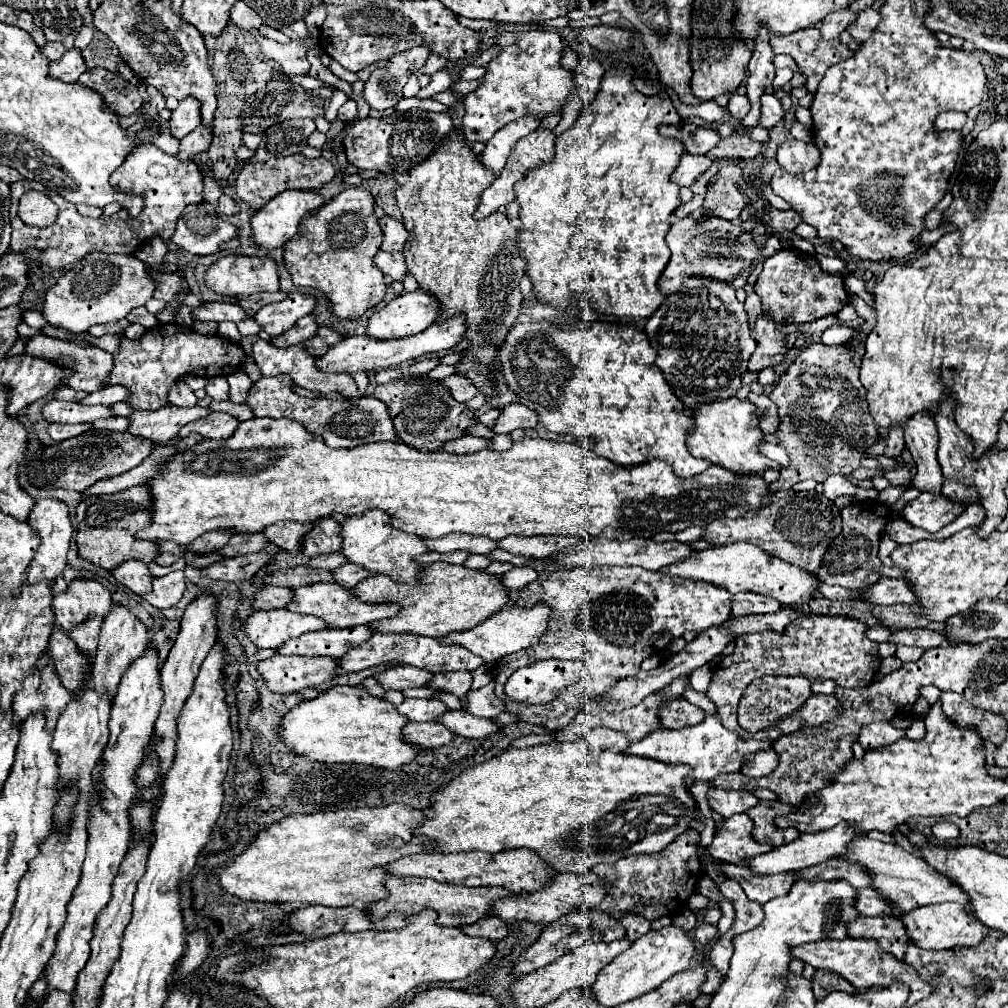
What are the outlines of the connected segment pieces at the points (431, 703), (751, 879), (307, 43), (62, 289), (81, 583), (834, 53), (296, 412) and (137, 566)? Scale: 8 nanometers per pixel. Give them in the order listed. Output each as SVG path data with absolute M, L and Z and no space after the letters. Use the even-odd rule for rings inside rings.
M405 699L397 709L409 721L431 721L441 717L441 713L447 711L447 705L439 699Z
M719 863L719 865L721 865L721 869L725 871L727 877L737 879L741 883L741 887L747 893L749 899L757 901L761 905L775 897L787 894L795 882L793 871L769 876L756 876L751 871L743 869L743 867L737 867L733 863ZM765 879L769 879L769 881L777 879L779 883L777 885L775 883L765 883Z
M251 29L251 35L259 43L261 53L265 57L269 57L271 61L277 61L287 75L307 75L309 61L305 55L307 55L309 47L319 43L311 33L305 39L295 39L295 41L289 41L287 45L271 41L259 29Z
M89 253L47 291L43 317L53 327L85 333L91 325L125 319L131 309L145 305L153 297L153 291L153 277L149 275L147 265L135 255Z
M73 579L65 593L53 597L57 625L69 631L87 615L105 617L111 607L111 591L95 579Z
M817 27L801 29L801 31L797 31L797 33L791 33L789 37L771 37L771 47L773 47L775 53L785 53L785 55L791 55L791 57L795 59L799 71L807 77L807 91L811 91L811 93L817 91L819 81L823 79L825 71L827 71L831 65L853 57L853 51L851 51L847 45L843 45L839 39L829 39L829 41L825 41L825 39L821 37L821 31L819 31Z
M285 375L275 377L261 377L257 383L253 383L249 397L245 403L253 409L255 417L271 417L271 419L293 419L305 425L311 433L317 433L323 437L327 447L357 447L365 443L375 441L395 441L395 429L391 423L391 417L387 413L387 405L383 405L375 397L357 397L357 401L345 401L345 397L335 399L307 399L295 393L293 381Z
M125 561L119 567L115 567L111 573L121 585L129 587L137 595L149 593L151 585L153 585L153 575L151 575L149 567L141 561Z

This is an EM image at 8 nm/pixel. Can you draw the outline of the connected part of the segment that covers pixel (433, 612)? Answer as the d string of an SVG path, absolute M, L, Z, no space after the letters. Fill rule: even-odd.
M431 563L423 569L423 583L407 585L393 581L385 575L371 575L367 581L361 581L353 595L367 603L385 603L393 601L399 603L401 609L395 617L375 621L371 627L381 633L415 633L427 637L445 637L453 631L473 629L477 623L485 621L489 615L503 609L509 601L509 591L501 583L501 575L493 575L479 569L469 569L465 565L451 565L451 563Z

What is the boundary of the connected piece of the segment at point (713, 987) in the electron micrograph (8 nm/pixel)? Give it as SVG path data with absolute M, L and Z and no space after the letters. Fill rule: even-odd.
M711 967L709 973L707 973L707 981L705 981L705 985L701 985L701 991L703 991L705 995L713 995L713 993L717 993L719 985L721 985L721 975L717 973L715 967Z

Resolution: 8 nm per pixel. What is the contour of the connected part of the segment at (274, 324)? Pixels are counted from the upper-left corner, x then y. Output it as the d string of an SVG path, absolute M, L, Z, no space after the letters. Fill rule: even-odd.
M293 291L293 293L289 293L289 297L285 301L265 305L255 315L255 321L265 333L277 337L277 335L289 331L297 323L299 317L313 313L315 303L317 303L317 299L313 295Z

